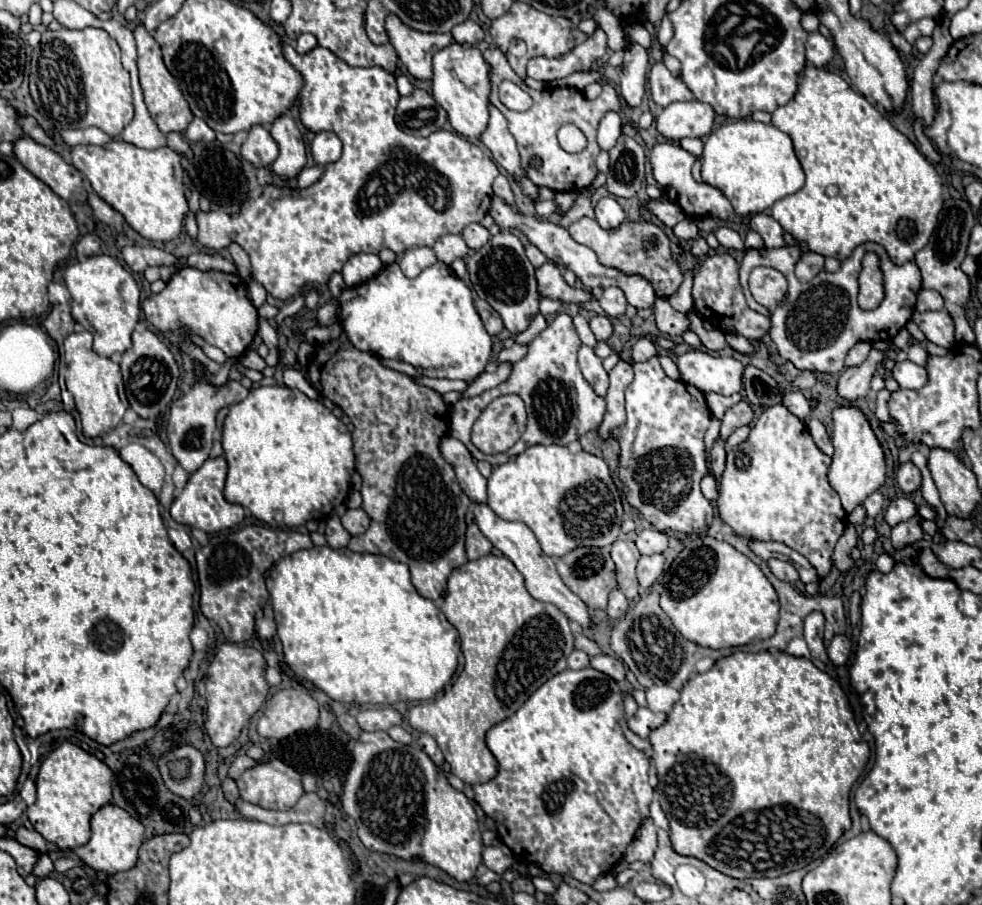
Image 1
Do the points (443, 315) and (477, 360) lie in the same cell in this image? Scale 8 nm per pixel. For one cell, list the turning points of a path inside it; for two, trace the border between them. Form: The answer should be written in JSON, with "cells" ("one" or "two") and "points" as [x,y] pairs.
{"cells":"one","points":[[464,340]]}

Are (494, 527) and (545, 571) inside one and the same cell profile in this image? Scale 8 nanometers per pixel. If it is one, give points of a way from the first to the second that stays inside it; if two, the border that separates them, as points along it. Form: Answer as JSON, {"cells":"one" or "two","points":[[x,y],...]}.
{"cells":"one","points":[[522,543],[527,559]]}

